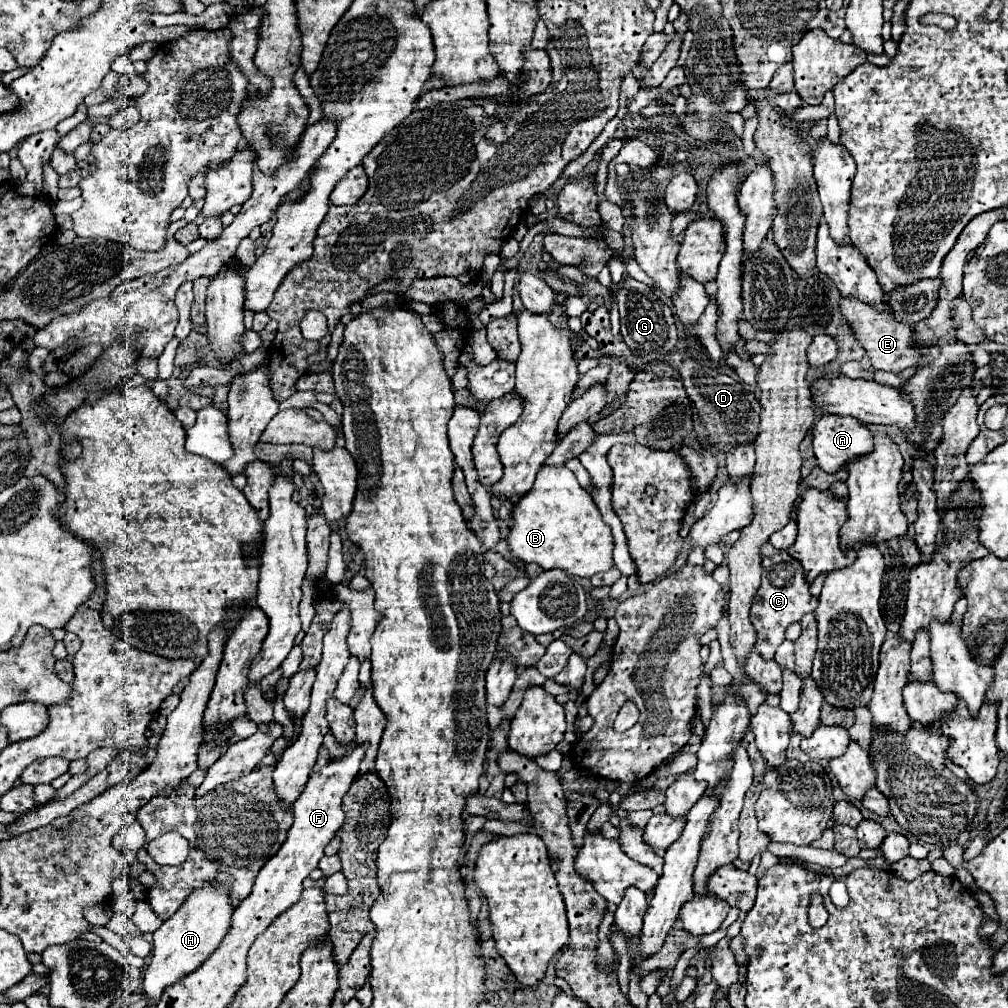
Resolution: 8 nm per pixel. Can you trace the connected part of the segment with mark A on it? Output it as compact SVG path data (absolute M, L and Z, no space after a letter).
M824 415L812 429L814 455L826 473L836 473L850 461L874 451L872 431L858 419Z

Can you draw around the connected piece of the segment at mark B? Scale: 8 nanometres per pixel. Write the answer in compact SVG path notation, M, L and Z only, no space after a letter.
M564 465L558 467L542 467L542 471L536 477L536 485L532 491L528 491L516 505L512 513L512 527L508 533L508 545L512 549L512 555L524 563L536 563L542 569L564 569L570 575L576 577L592 577L600 571L608 571L614 567L612 549L614 549L614 537L612 529L602 521L602 515L592 501L590 493L580 487L574 473L566 469Z

